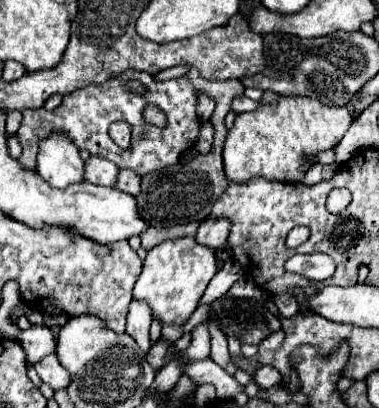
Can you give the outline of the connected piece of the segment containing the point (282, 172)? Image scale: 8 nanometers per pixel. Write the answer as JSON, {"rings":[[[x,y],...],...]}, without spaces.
{"rings":[[[280,97],[278,105],[260,105],[252,113],[240,113],[224,141],[224,173],[238,185],[256,177],[298,183],[316,165],[316,155],[342,141],[352,121],[348,107],[326,107],[308,97]]]}

